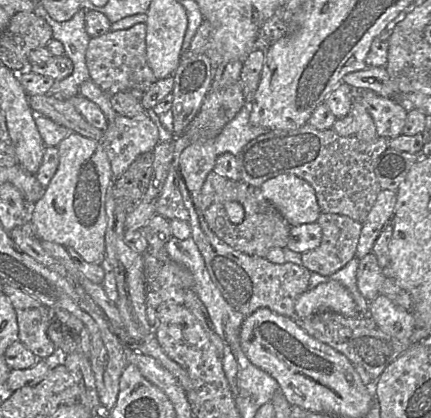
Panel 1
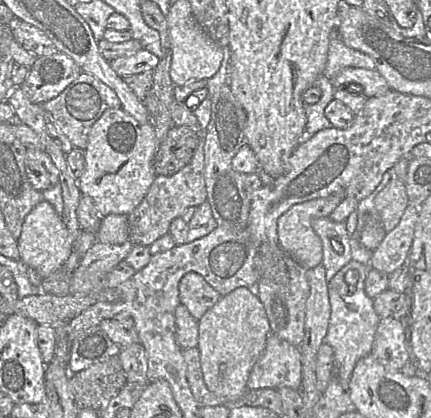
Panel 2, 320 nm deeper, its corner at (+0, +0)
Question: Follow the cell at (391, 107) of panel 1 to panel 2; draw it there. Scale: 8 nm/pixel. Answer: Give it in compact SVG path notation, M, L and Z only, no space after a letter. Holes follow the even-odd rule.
M346 67L334 79L334 87L346 88L351 84L362 87L361 94L367 99L386 94L390 87L385 78L376 70Z

